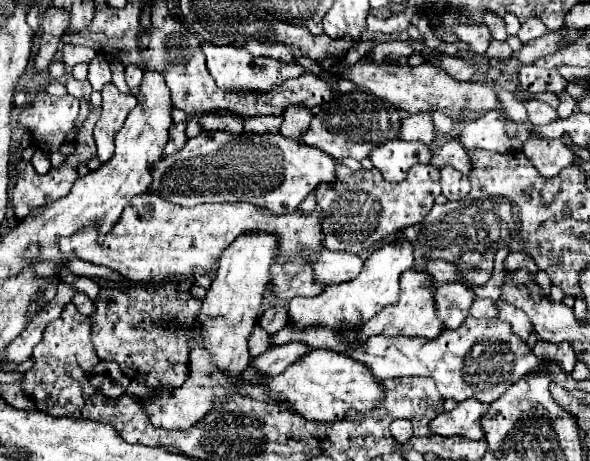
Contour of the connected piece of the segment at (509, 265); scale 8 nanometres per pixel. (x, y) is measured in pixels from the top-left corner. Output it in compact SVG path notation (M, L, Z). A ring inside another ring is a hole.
M516 252L516 254L508 254L508 258L506 258L506 262L504 262L504 268L506 268L506 272L508 272L508 274L514 274L514 272L522 270L522 272L530 274L532 278L536 278L536 272L538 272L538 268L536 268L534 260L532 260L530 256L522 254L522 252ZM524 264L528 266L528 270L524 268Z

